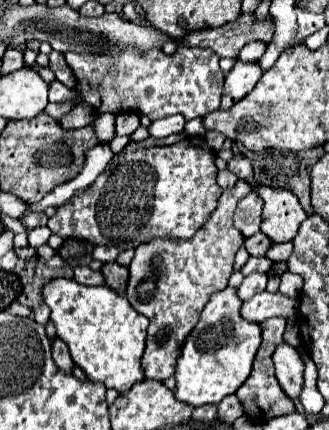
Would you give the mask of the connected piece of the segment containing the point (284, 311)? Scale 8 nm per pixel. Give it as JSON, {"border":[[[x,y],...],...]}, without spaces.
{"border":[[[260,292],[254,298],[242,304],[242,316],[250,322],[264,322],[274,316],[286,320],[296,320],[298,316],[298,298],[290,298],[282,292]]]}

